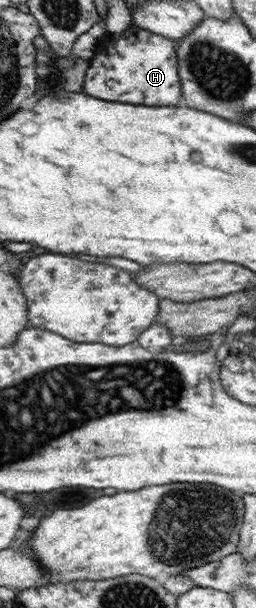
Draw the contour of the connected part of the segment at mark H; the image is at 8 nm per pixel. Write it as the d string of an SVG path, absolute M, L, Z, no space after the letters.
M130 25L120 36L110 38L109 44L100 48L90 60L85 72L84 93L110 102L146 105L153 107L176 106L183 96L176 42L160 36L138 25Z

